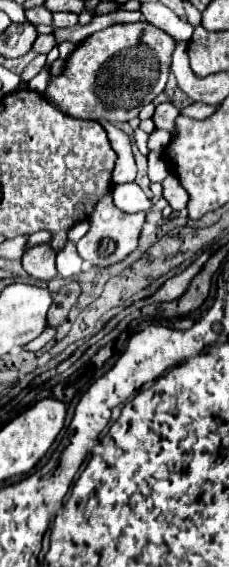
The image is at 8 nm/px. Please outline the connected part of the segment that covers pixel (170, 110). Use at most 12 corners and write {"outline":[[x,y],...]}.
{"outline":[[171,102],[155,108],[153,122],[165,128],[173,138],[173,124],[179,110]]}

